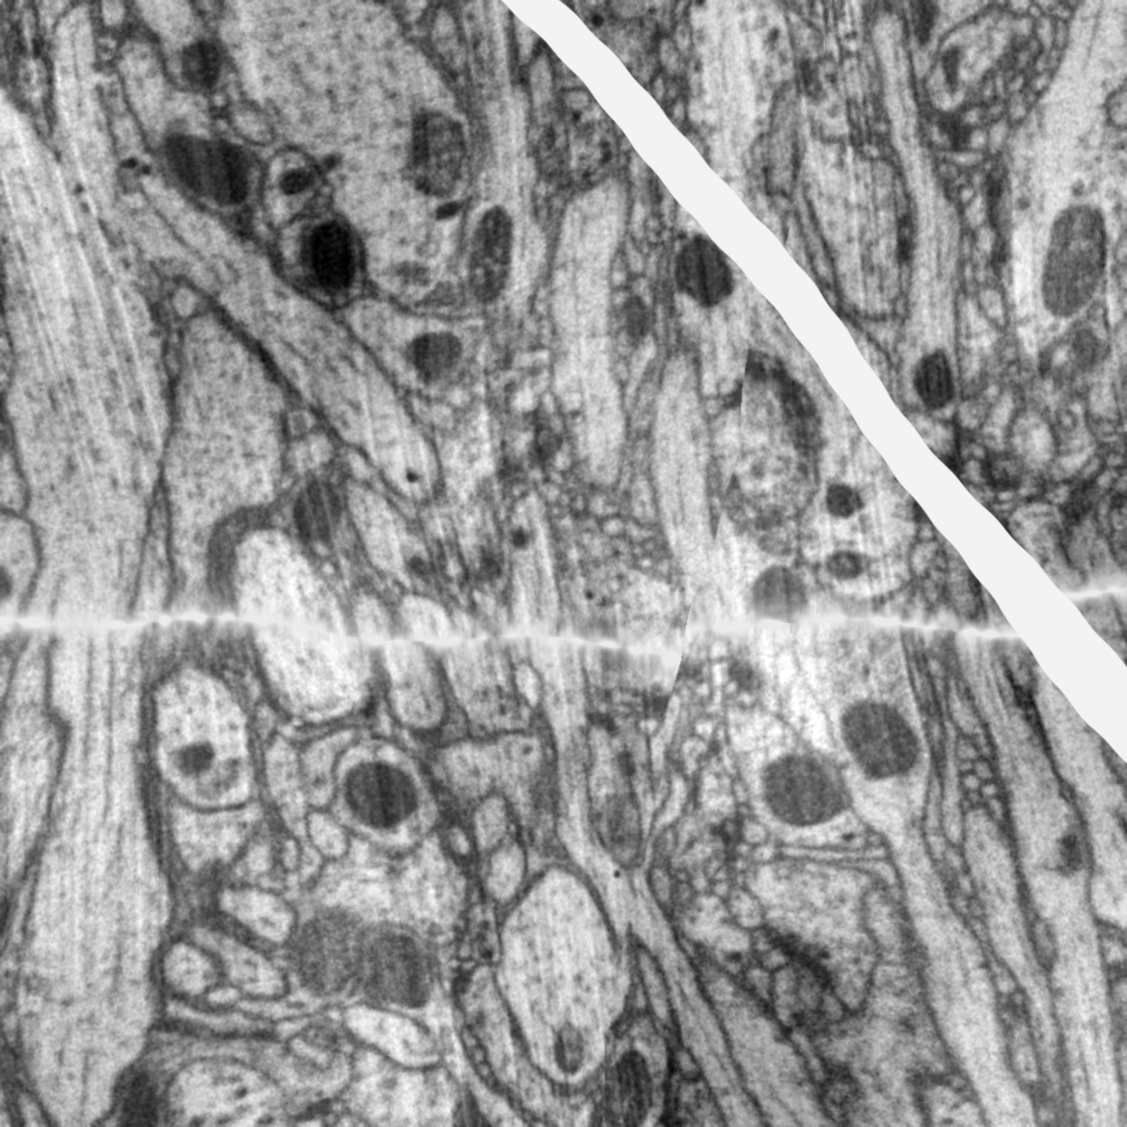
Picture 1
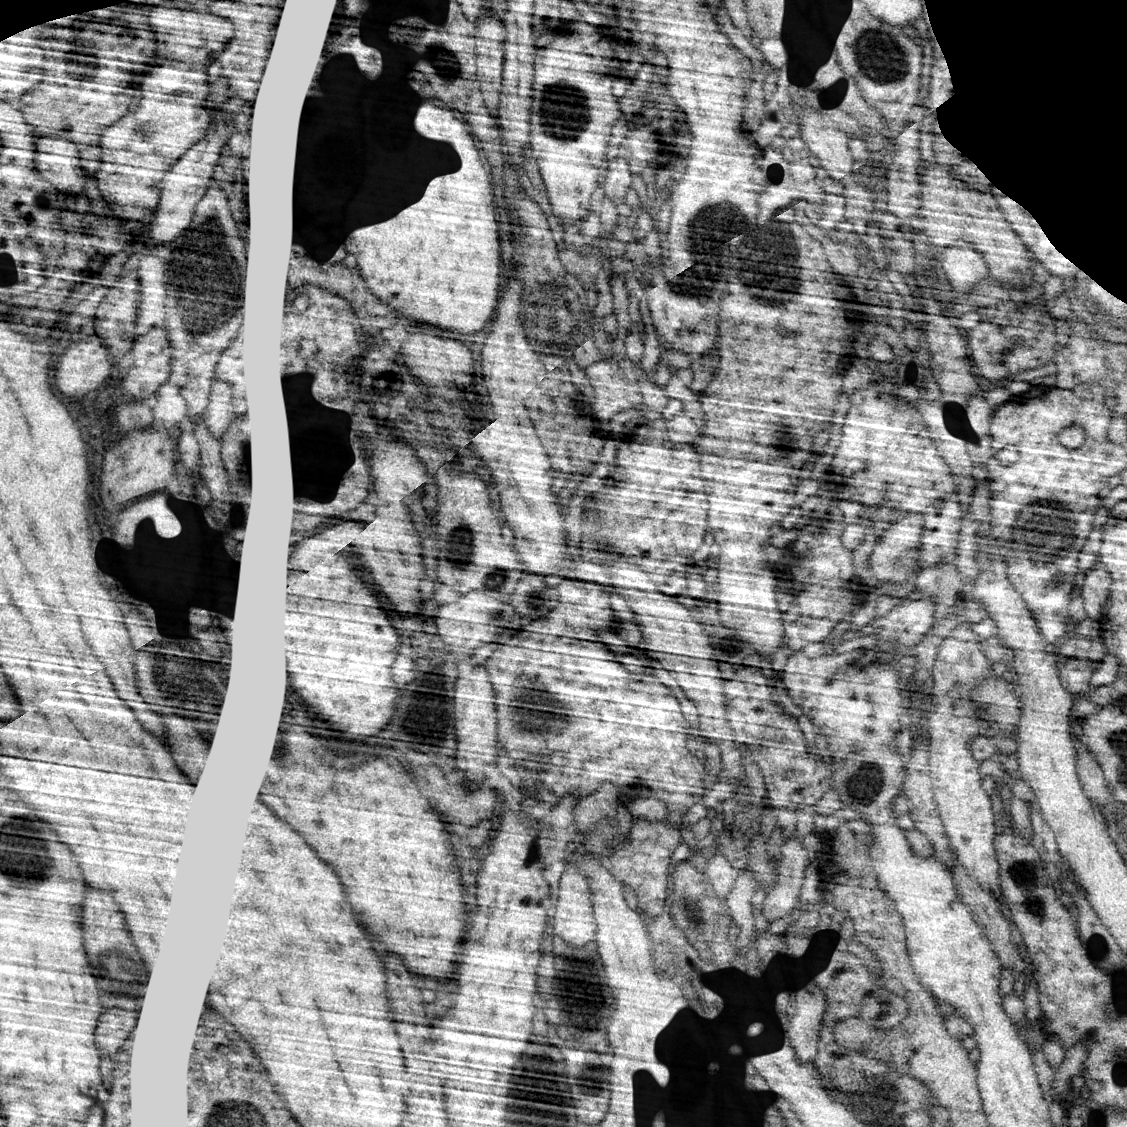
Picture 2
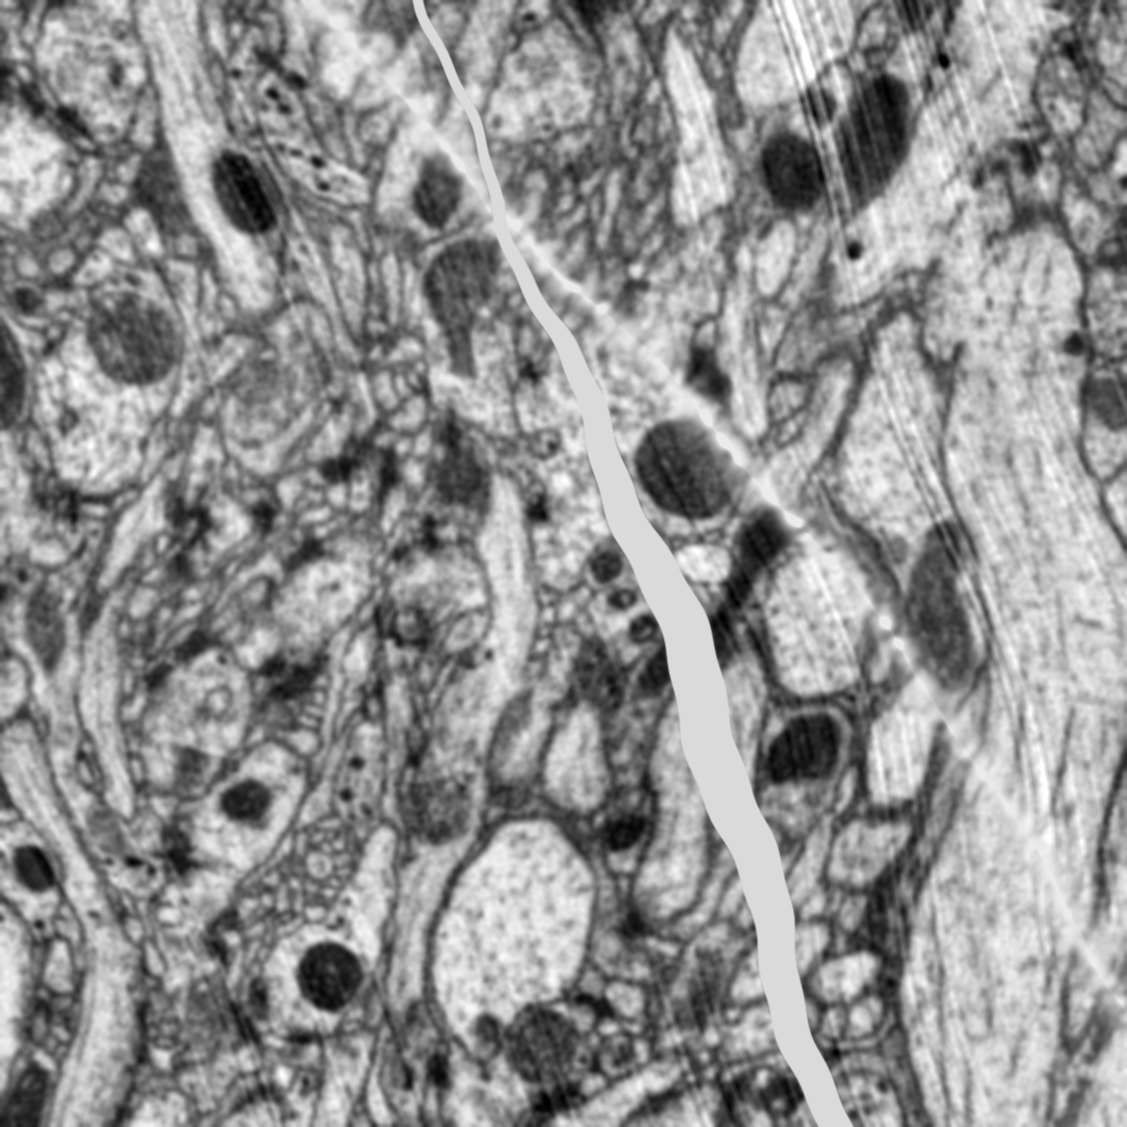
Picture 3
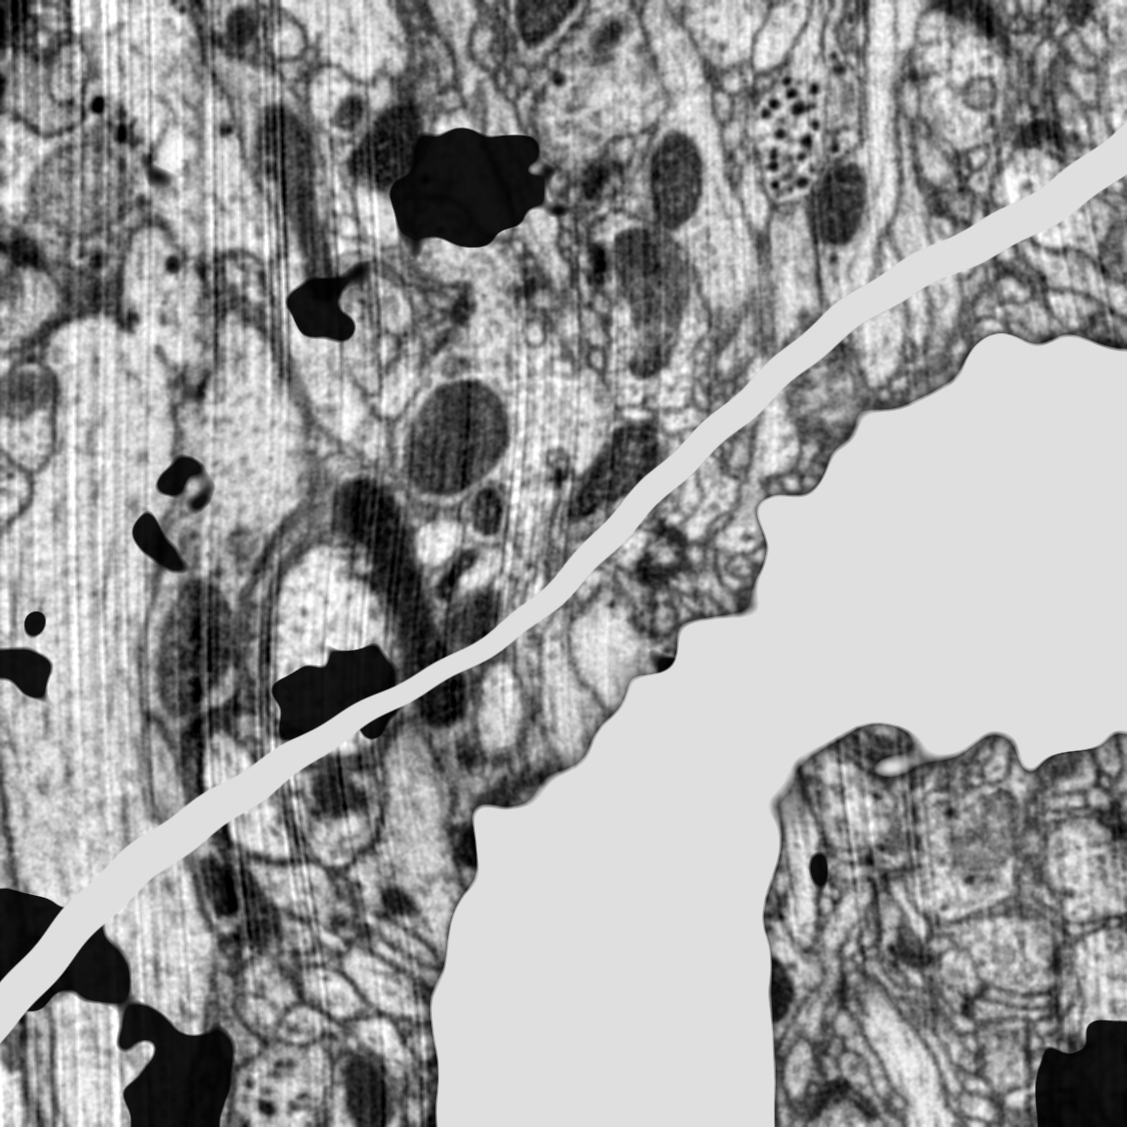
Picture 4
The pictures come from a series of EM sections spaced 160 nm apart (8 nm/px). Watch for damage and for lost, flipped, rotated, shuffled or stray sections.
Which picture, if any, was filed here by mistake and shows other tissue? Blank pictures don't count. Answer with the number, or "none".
none

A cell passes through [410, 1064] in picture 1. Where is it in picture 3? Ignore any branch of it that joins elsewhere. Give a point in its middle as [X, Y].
[602, 1113]

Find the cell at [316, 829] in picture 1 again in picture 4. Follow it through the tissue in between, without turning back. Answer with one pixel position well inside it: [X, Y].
[397, 936]

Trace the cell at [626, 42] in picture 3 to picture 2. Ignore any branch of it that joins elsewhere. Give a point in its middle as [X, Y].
[783, 898]

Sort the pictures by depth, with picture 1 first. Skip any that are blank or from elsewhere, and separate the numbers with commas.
1, 2, 3, 4

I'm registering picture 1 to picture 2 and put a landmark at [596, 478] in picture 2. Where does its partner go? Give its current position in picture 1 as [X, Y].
[620, 688]

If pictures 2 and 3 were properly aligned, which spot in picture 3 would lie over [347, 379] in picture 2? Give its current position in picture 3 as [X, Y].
[667, 842]

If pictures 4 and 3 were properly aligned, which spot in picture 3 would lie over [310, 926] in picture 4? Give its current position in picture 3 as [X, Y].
[827, 915]

